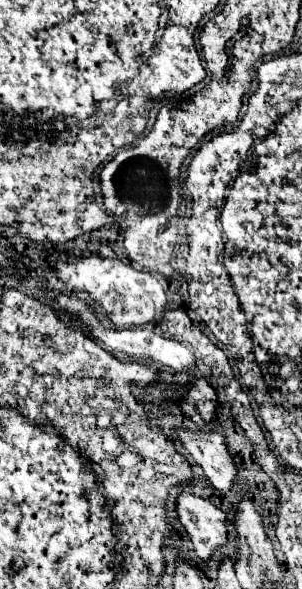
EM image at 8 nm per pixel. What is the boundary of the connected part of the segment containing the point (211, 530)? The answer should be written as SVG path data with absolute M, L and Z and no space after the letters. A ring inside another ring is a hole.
M179 492L175 512L201 560L209 560L213 548L225 544L227 518L207 498L201 498L191 492Z

